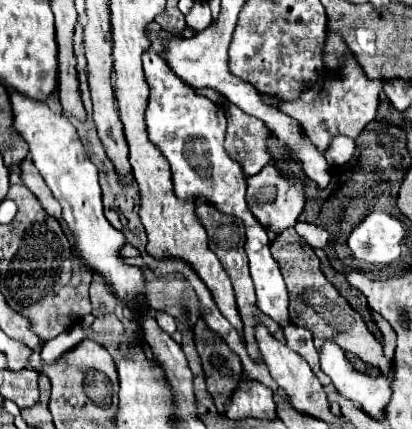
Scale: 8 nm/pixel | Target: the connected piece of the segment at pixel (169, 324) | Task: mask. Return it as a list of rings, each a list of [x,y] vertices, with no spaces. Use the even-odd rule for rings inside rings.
[[[157,310],[157,312],[155,312],[155,320],[157,320],[159,328],[165,330],[167,334],[173,334],[173,332],[177,330],[177,320],[175,320],[171,314],[163,312],[163,310]]]

